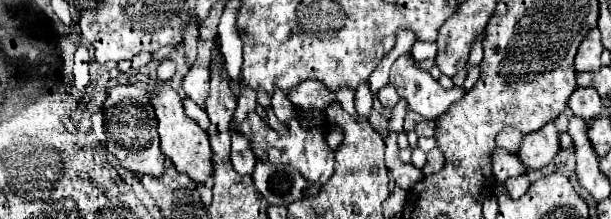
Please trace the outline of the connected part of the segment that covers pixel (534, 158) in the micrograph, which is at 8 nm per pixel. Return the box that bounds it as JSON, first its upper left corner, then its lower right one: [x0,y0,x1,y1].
[514,123,560,169]

